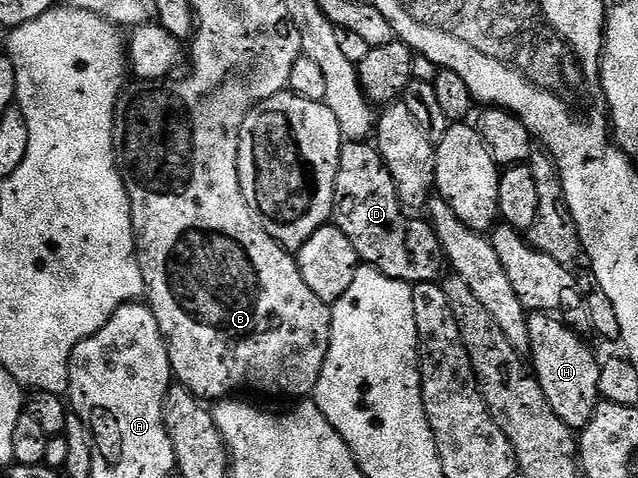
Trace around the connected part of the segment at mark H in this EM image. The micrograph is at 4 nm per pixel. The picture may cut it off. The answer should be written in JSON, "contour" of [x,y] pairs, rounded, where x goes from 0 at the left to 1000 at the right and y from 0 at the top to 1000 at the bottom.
{"contour":[[[839,653],[828,667],[829,743],[837,745],[834,776],[853,816],[853,833],[859,833],[859,849],[871,858],[871,874],[897,897],[911,900],[940,843],[937,810],[944,764],[929,732],[875,665],[861,653]]]}

